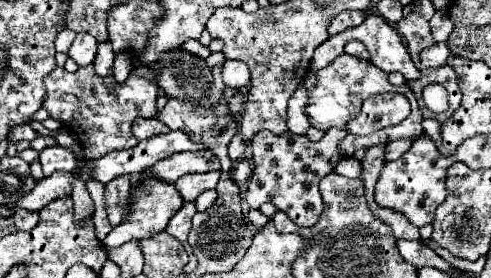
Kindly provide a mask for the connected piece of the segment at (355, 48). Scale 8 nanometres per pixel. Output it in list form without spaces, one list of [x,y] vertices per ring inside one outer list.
[[[349,41],[349,43],[345,45],[345,53],[355,55],[355,57],[359,57],[359,59],[369,59],[369,51],[367,51],[367,47],[365,47],[361,41]]]

